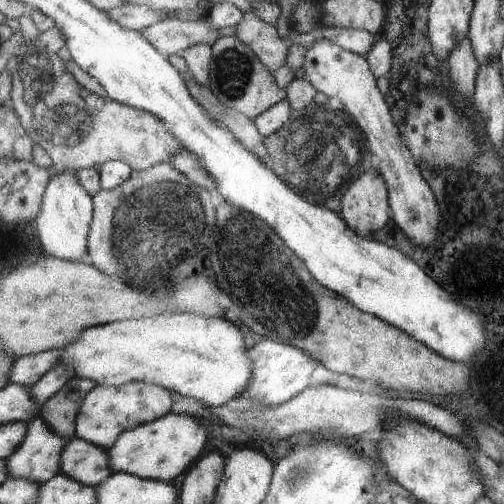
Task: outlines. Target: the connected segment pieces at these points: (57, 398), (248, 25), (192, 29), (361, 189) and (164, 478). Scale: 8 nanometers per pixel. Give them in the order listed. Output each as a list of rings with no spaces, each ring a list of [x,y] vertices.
[[[75,376],[46,402],[41,415],[48,420],[56,434],[72,439],[77,436],[78,414],[84,406],[84,400],[98,387],[98,382]]]
[[[254,11],[244,12],[236,25],[236,37],[247,44],[268,70],[278,70],[286,61],[289,48],[280,38],[275,26],[264,22]]]
[[[164,19],[143,28],[141,33],[170,59],[174,54],[184,56],[187,49],[200,43],[213,47],[221,39],[218,29],[209,19],[200,22]]]
[[[377,167],[364,172],[343,198],[340,214],[356,234],[370,234],[388,222],[388,184]]]
[[[170,413],[156,422],[126,430],[118,437],[118,444],[109,450],[110,464],[116,473],[136,474],[148,480],[173,483],[203,457],[202,452],[210,439],[210,428],[199,418]]]

